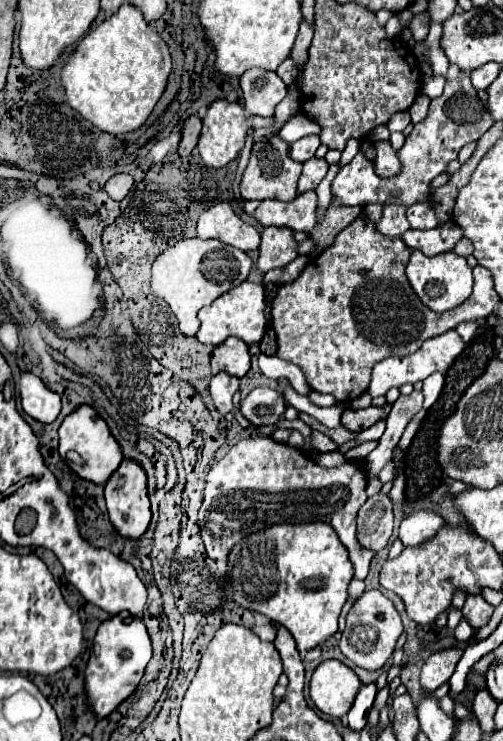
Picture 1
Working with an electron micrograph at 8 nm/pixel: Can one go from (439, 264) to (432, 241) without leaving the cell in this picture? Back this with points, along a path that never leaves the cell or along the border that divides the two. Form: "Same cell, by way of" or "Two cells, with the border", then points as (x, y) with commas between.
Two cells, with the border (411, 250), (419, 249), (424, 255), (430, 257), (454, 250)

